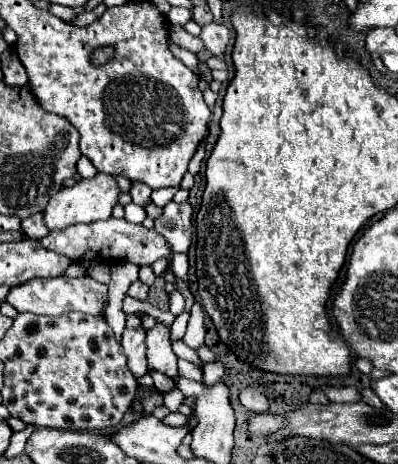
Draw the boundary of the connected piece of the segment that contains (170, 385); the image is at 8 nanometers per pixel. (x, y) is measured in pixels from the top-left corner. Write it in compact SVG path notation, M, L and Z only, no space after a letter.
M151 374L153 383L156 389L162 390L162 392L168 392L174 389L175 381L169 378L165 374Z

